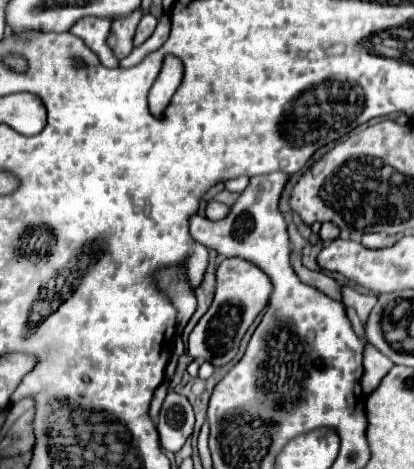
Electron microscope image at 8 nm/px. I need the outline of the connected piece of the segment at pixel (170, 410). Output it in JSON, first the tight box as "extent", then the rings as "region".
{"extent":[156,390,194,452],"region":[[[168,390],[158,414],[156,428],[162,448],[168,452],[178,452],[194,428],[194,412],[188,398]]]}

